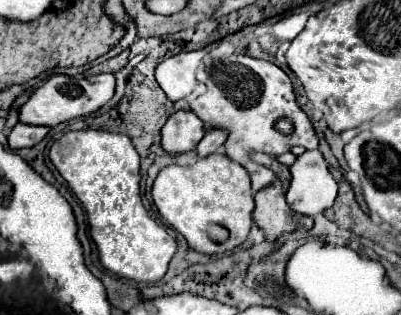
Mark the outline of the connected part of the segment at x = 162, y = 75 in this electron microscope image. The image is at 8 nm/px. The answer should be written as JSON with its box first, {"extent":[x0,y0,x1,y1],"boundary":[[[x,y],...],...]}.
{"extent":[155,49,205,101],"boundary":[[[205,49],[177,53],[173,57],[163,59],[155,69],[155,79],[159,87],[171,101],[179,101],[191,95],[197,85],[195,71],[201,65]]]}

